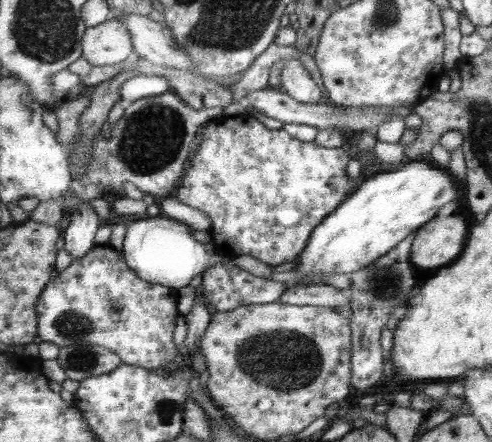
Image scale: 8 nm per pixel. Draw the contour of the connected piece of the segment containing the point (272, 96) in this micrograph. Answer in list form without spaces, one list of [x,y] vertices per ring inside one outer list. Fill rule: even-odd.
[[[266,87],[249,91],[243,98],[246,105],[253,106],[255,110],[264,113],[267,117],[276,119],[282,124],[305,123],[319,129],[327,129],[327,127],[337,127],[349,134],[354,131],[374,131],[378,125],[387,120],[387,115],[391,108],[368,107],[354,108],[335,106],[331,103],[319,102],[319,104],[305,104],[305,102],[297,102],[290,98],[286,93],[279,92],[276,87]]]

